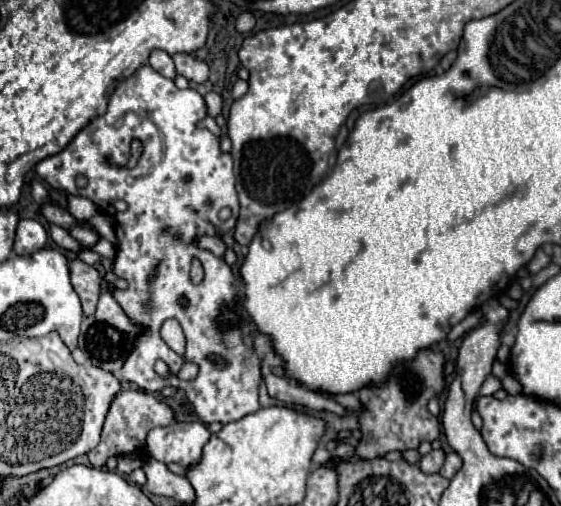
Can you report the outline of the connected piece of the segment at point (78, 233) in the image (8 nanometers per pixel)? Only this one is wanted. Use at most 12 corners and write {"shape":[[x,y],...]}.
{"shape":[[74,225],[70,235],[84,247],[100,241],[92,229]]}

